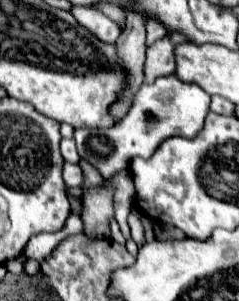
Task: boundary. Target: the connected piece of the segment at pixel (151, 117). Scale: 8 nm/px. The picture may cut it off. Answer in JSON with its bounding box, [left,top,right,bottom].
[74,75,210,179]

